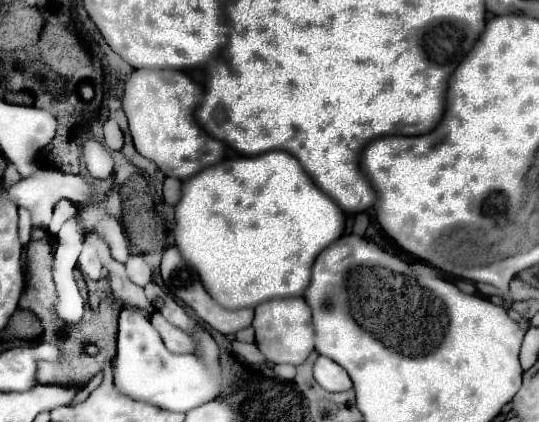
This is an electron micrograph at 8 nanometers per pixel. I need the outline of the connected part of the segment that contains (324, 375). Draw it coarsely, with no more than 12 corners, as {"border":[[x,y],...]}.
{"border":[[318,356],[314,378],[328,392],[352,390],[334,360]]}

